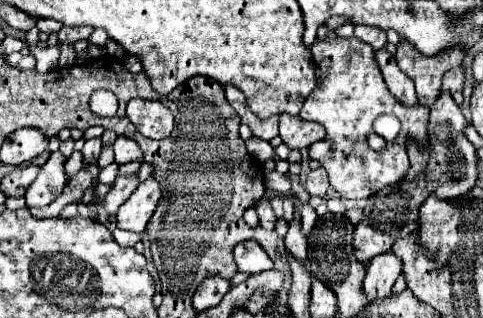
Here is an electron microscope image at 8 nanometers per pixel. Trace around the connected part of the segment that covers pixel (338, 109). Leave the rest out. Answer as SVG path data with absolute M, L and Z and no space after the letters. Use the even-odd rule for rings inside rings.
M335 35L319 39L313 43L311 51L323 71L321 87L305 99L299 117L305 121L317 121L326 129L325 138L309 147L311 159L325 167L331 187L347 199L365 199L385 187L403 183L403 177L409 171L407 141L415 139L419 145L427 141L429 107L403 107L397 103L379 73L379 65L375 65L375 51L357 37L343 39ZM383 113L395 115L401 121L401 133L385 145L385 151L373 151L367 137L373 133L373 121Z

